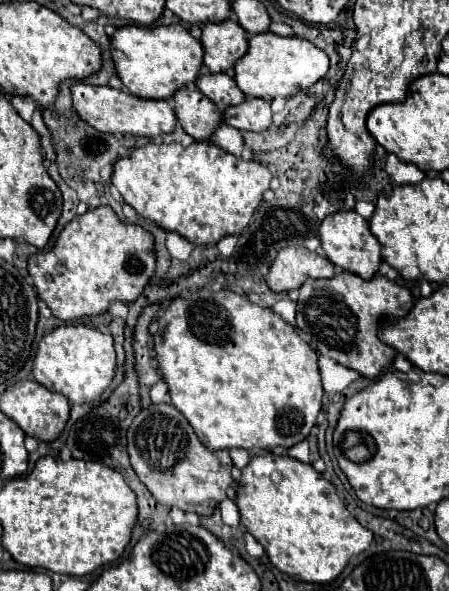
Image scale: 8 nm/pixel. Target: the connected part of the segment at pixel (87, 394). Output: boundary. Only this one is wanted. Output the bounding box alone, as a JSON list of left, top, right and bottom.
[33,324,115,404]

